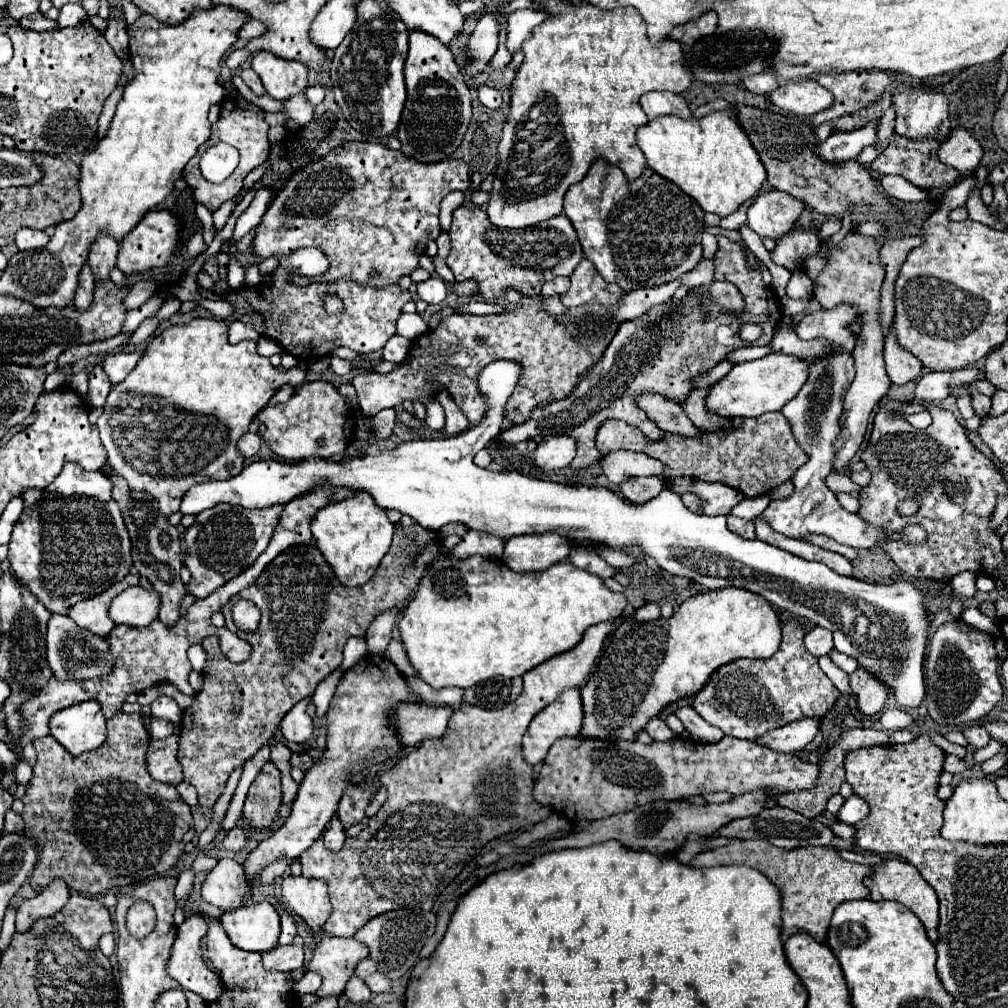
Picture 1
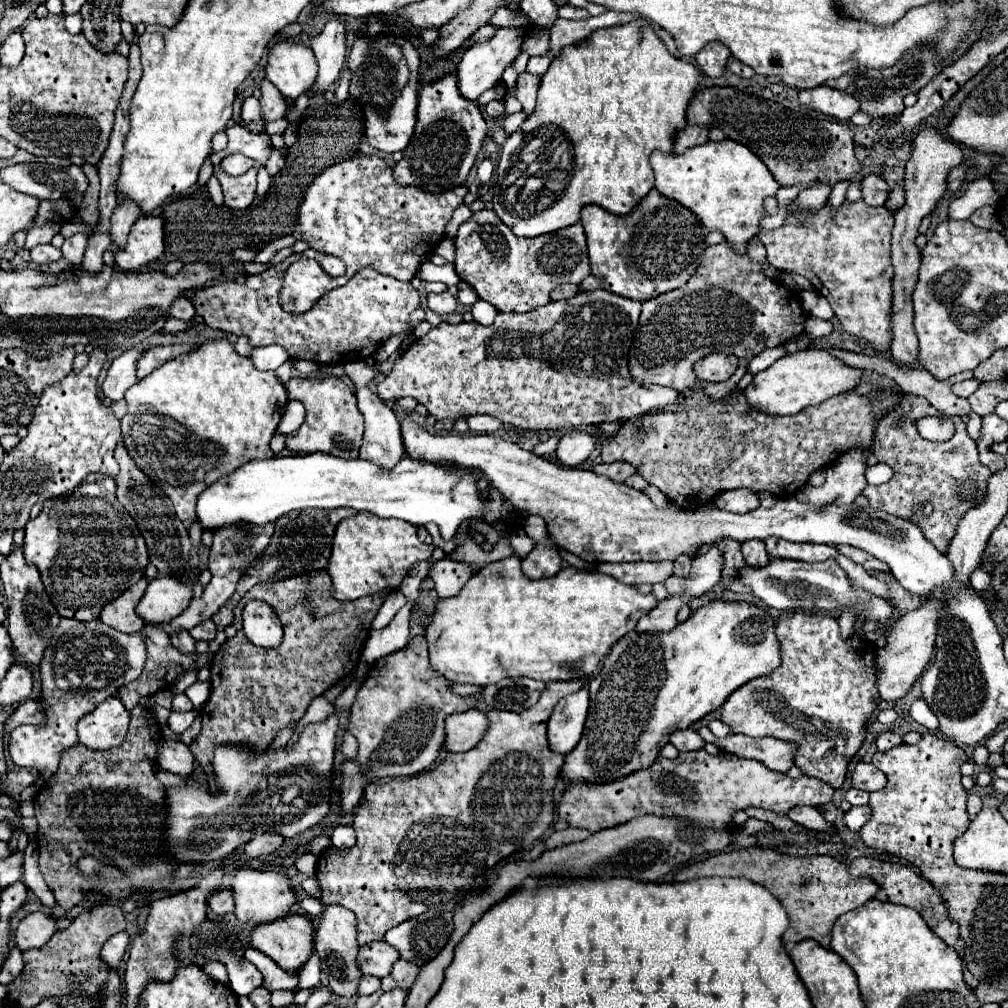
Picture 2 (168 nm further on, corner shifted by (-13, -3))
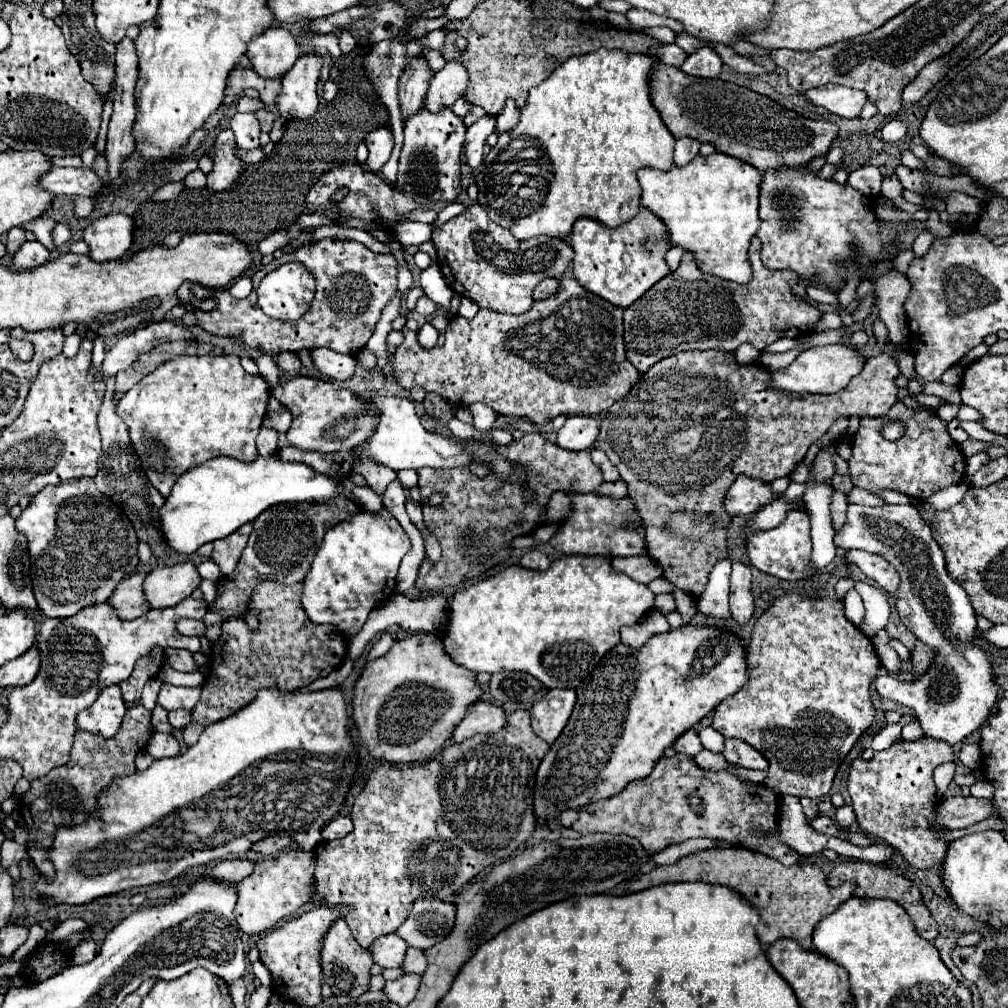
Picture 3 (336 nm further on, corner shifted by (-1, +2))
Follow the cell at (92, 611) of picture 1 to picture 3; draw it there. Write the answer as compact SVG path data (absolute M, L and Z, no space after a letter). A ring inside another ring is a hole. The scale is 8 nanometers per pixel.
M146 573L128 575L126 579L120 581L120 585L116 587L116 593L112 593L112 597L108 599L108 603L114 607L116 615L120 615L124 621L136 619L150 609L142 595L144 577L146 577Z

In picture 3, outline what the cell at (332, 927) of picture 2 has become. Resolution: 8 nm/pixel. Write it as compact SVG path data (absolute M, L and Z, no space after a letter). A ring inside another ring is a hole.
M336 919L330 925L328 933L324 933L324 937L322 937L320 965L322 965L322 981L326 985L330 985L334 995L358 997L358 995L362 995L368 989L368 981L370 981L368 969L374 965L374 961L372 961L370 953L354 941L346 921L344 919Z

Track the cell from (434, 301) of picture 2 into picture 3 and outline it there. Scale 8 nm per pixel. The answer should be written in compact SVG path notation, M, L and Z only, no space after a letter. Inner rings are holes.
M424 295L424 297L420 297L420 299L418 299L418 303L416 303L416 311L418 311L420 315L432 317L432 315L436 313L436 303Z

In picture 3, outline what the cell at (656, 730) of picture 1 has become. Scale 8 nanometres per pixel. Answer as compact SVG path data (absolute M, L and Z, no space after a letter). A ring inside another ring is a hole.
M688 729L686 733L682 733L682 735L674 741L672 747L674 747L678 753L686 753L686 755L692 755L692 757L702 751L700 737L698 737L698 733L696 733L694 729Z

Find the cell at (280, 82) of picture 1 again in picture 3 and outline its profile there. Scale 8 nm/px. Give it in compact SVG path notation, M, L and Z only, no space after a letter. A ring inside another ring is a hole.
M270 27L250 41L246 55L260 77L282 79L300 57L300 45L288 29Z

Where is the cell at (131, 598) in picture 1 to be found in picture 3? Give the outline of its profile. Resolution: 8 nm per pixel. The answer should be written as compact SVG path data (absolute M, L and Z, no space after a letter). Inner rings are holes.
M194 563L156 567L144 579L144 597L152 609L164 609L186 599L200 585Z

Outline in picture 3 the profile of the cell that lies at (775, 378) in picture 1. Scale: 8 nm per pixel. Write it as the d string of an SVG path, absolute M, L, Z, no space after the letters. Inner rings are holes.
M822 345L822 347L812 347L804 353L800 353L788 367L772 371L770 373L770 387L780 389L786 393L796 393L796 395L806 395L806 393L816 393L816 395L828 395L828 393L838 393L848 385L848 381L860 373L864 367L864 357L848 347L848 345Z

